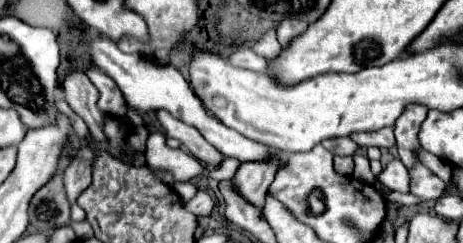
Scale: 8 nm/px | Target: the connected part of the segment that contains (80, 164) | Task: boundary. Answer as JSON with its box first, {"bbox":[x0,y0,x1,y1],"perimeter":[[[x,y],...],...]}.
{"bbox":[63,147,93,205],"perimeter":[[[85,147],[71,159],[69,167],[63,173],[65,191],[67,191],[67,199],[71,205],[85,191],[85,187],[91,185],[91,159],[93,159],[93,151]]]}

